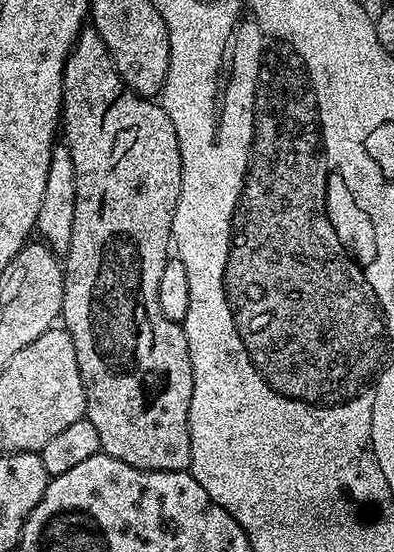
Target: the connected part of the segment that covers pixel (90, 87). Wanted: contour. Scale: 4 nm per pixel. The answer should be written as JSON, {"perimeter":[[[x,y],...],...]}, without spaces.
{"perimeter":[[[84,28],[78,33],[78,38],[74,42],[74,46],[70,49],[70,55],[66,61],[64,68],[64,76],[62,77],[62,117],[60,119],[60,130],[64,135],[64,144],[68,148],[68,152],[72,152],[72,165],[76,168],[76,214],[72,220],[72,240],[68,244],[64,255],[64,300],[62,301],[62,312],[60,315],[61,325],[70,333],[72,344],[76,348],[76,362],[80,368],[80,376],[84,384],[84,392],[86,393],[86,416],[94,427],[96,433],[100,435],[100,444],[102,445],[101,453],[112,456],[116,460],[120,460],[124,464],[128,464],[137,470],[159,470],[160,472],[172,472],[173,470],[186,470],[190,465],[190,453],[192,452],[192,444],[190,443],[190,405],[192,404],[192,360],[188,352],[188,340],[186,339],[186,331],[181,325],[172,320],[168,320],[168,316],[164,316],[164,312],[160,312],[160,275],[164,272],[164,264],[172,250],[172,231],[174,228],[174,213],[176,212],[176,200],[180,200],[180,184],[182,183],[182,157],[180,156],[180,144],[176,136],[176,128],[172,128],[172,120],[168,120],[168,116],[164,112],[164,108],[157,101],[141,98],[134,90],[130,90],[124,84],[124,80],[116,72],[114,62],[110,59],[110,50],[104,44],[104,40],[92,28]]]}

